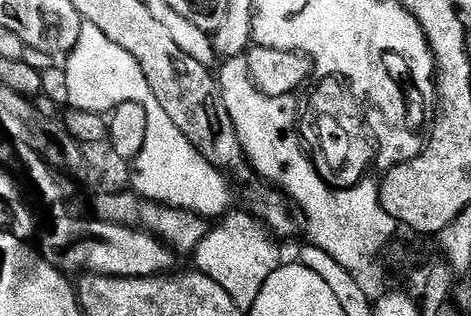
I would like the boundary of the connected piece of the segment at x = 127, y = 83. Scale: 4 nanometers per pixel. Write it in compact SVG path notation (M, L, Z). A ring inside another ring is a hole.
M83 24L80 31L80 39L76 39L76 47L65 58L66 61L66 97L70 100L69 108L82 109L85 112L109 114L119 105L128 103L140 103L148 111L148 134L145 136L145 145L141 153L135 158L132 165L131 184L133 190L149 201L156 201L159 205L171 205L177 209L187 209L190 213L198 213L207 219L218 219L231 212L230 185L226 182L227 174L199 151L194 144L180 131L172 119L164 113L164 107L152 95L152 87L148 87L148 79L144 79L144 71L140 71L140 63L124 51L100 27Z

